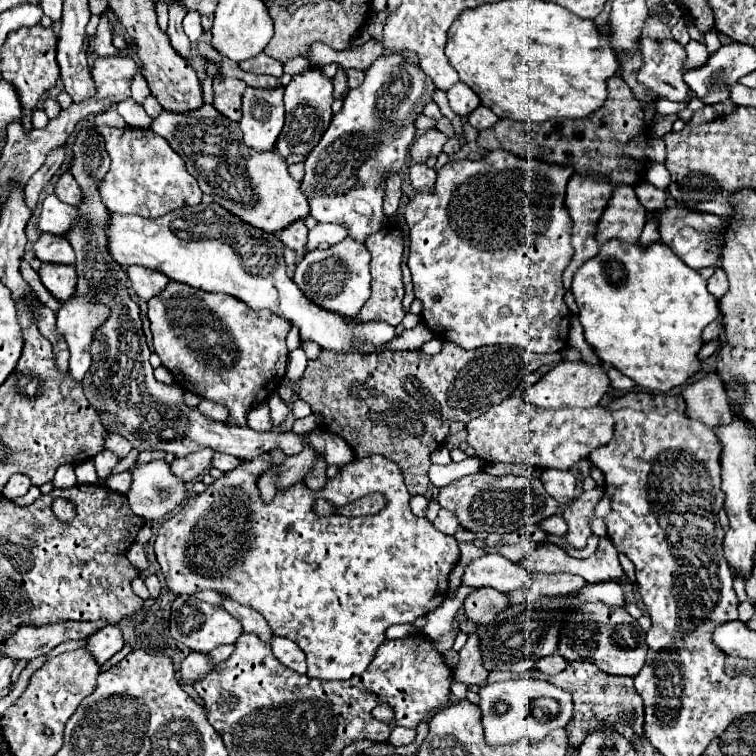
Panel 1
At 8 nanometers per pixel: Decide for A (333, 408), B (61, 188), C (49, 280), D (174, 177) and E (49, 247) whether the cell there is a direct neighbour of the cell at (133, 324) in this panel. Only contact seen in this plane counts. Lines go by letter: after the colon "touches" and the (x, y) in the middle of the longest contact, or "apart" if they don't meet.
A: touches (340, 437)
B: touches (78, 186)
C: touches (76, 279)
D: touches (108, 170)
E: touches (72, 247)

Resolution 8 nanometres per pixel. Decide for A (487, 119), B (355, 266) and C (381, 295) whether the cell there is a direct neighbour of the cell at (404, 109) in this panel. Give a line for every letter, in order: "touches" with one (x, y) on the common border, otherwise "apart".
A: apart
B: touches (354, 240)
C: touches (376, 232)

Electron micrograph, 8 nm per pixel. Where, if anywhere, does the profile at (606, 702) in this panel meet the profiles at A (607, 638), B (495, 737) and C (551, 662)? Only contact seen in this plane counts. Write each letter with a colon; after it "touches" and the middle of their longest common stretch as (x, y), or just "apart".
A: touches (600, 668)
B: touches (562, 689)
C: touches (551, 675)

